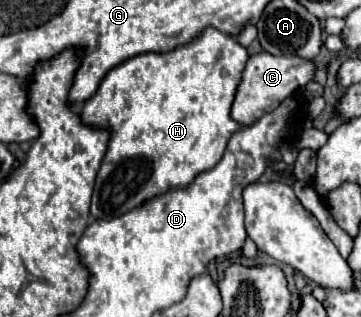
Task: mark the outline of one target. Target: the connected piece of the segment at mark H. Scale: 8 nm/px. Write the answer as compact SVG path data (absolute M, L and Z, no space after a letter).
M208 26L188 44L176 46L170 52L138 54L104 76L96 94L86 100L82 108L84 124L112 130L108 152L102 160L92 194L90 214L94 218L116 218L156 194L186 186L196 174L210 170L222 160L230 136L240 128L230 110L248 58L248 48L238 42L238 36Z

